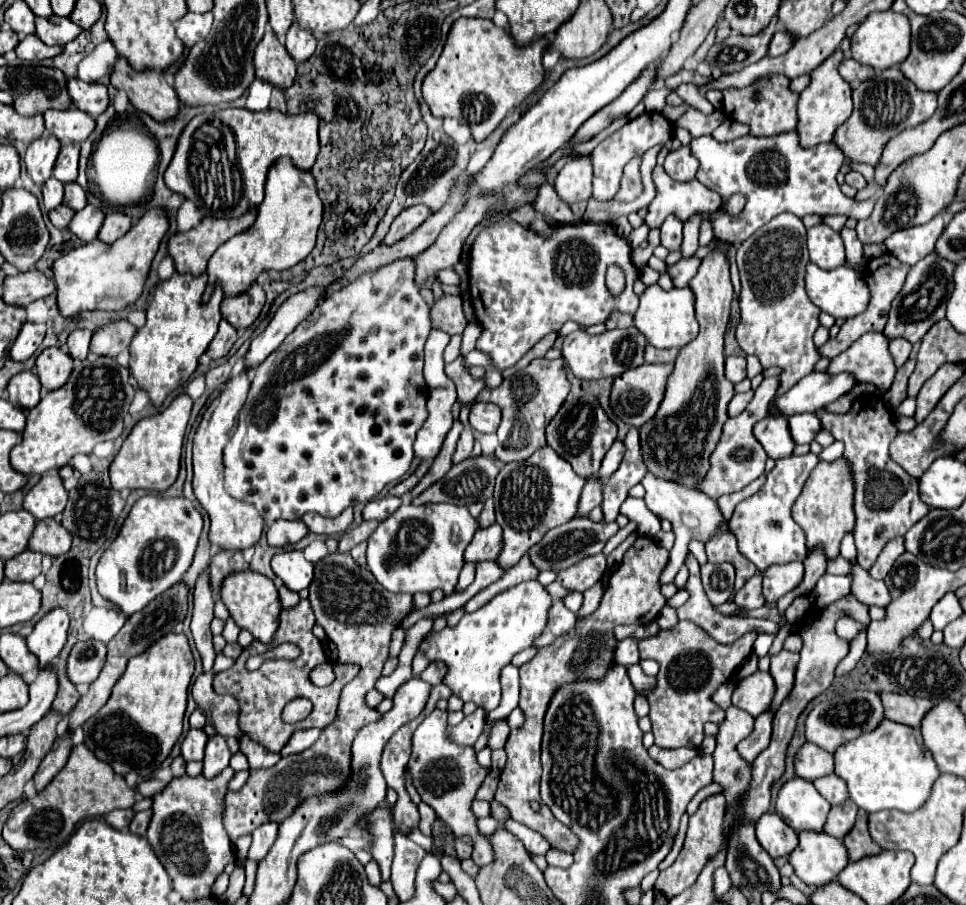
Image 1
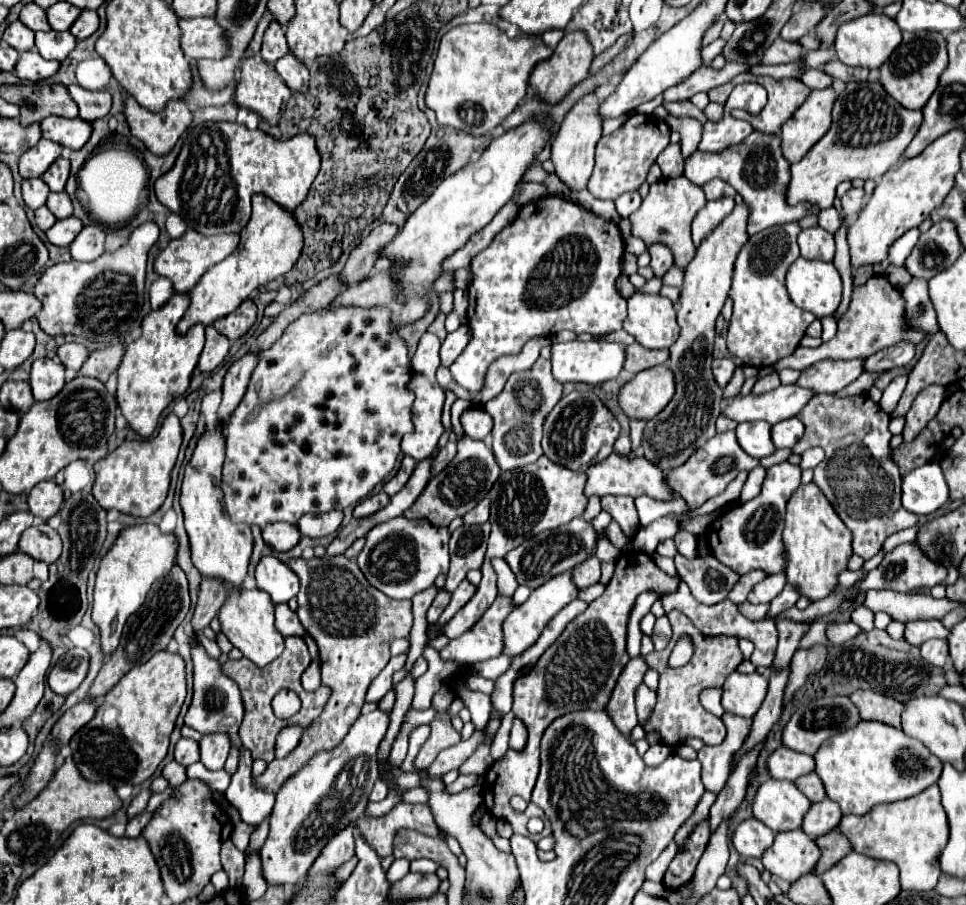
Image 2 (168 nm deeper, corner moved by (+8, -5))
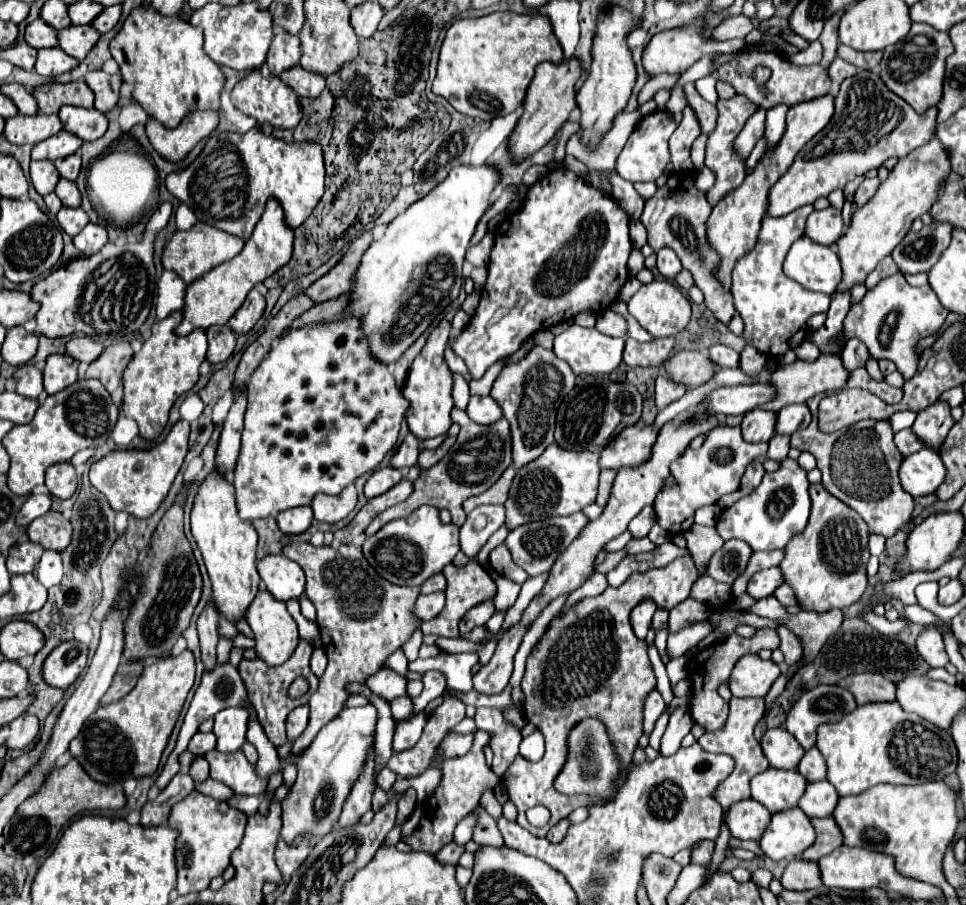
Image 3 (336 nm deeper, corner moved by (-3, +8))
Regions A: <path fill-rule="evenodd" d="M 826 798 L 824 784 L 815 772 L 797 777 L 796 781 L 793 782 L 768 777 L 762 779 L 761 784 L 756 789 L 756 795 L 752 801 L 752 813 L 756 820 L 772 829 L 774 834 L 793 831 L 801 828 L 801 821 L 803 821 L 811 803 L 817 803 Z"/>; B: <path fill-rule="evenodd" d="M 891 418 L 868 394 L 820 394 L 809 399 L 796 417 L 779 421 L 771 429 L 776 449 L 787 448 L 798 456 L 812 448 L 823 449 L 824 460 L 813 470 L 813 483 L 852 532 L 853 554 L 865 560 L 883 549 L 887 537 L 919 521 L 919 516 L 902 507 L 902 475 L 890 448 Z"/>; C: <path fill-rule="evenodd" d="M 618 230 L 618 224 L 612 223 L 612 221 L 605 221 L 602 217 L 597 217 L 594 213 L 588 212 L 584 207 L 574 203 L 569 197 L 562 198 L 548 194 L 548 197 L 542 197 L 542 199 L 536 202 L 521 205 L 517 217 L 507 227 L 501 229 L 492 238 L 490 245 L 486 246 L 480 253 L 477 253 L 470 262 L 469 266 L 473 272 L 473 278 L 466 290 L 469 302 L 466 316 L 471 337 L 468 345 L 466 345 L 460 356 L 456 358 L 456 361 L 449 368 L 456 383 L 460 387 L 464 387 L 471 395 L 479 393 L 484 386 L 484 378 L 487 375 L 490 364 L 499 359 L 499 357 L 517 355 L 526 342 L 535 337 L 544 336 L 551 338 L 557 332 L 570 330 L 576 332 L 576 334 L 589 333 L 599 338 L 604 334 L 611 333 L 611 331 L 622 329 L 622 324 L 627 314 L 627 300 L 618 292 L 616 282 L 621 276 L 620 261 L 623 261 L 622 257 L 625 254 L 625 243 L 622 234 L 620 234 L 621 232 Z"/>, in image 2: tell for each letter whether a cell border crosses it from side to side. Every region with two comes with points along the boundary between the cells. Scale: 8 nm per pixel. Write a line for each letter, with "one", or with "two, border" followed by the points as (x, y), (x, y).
A: two, border (793, 781), (795, 786), (811, 802)
B: two, border (796, 416), (803, 425), (804, 431), (791, 449)
C: one

